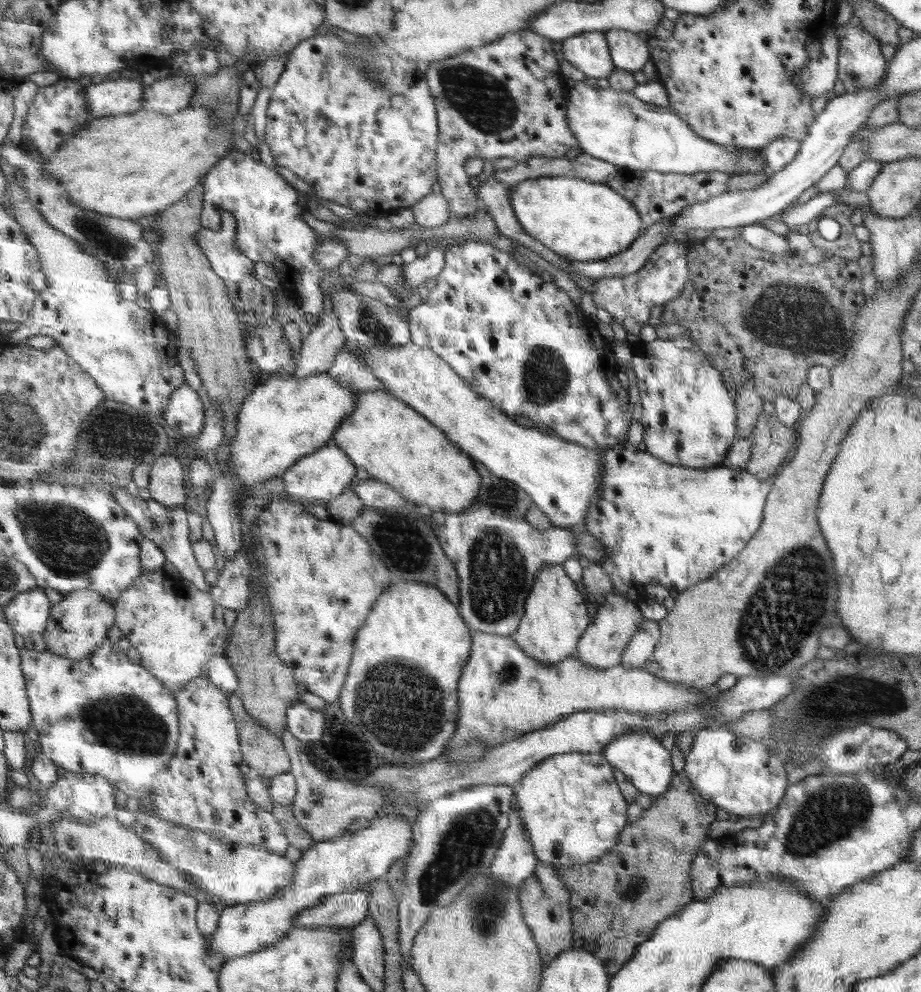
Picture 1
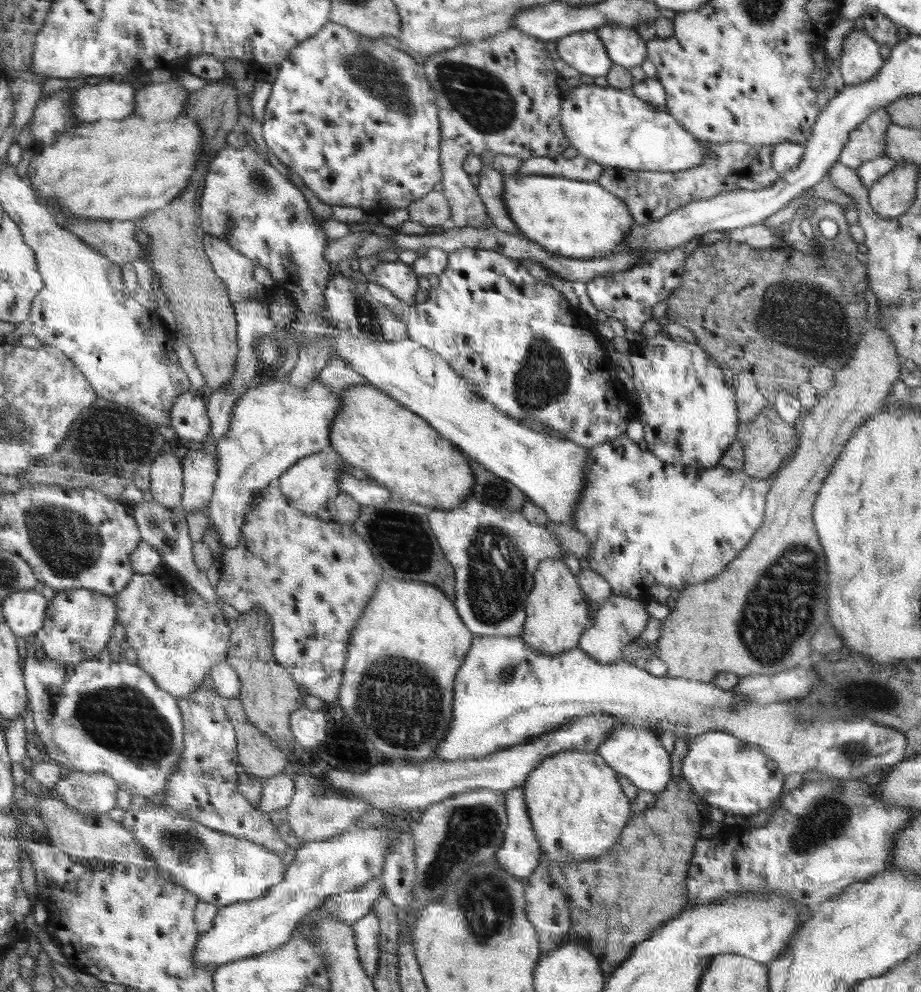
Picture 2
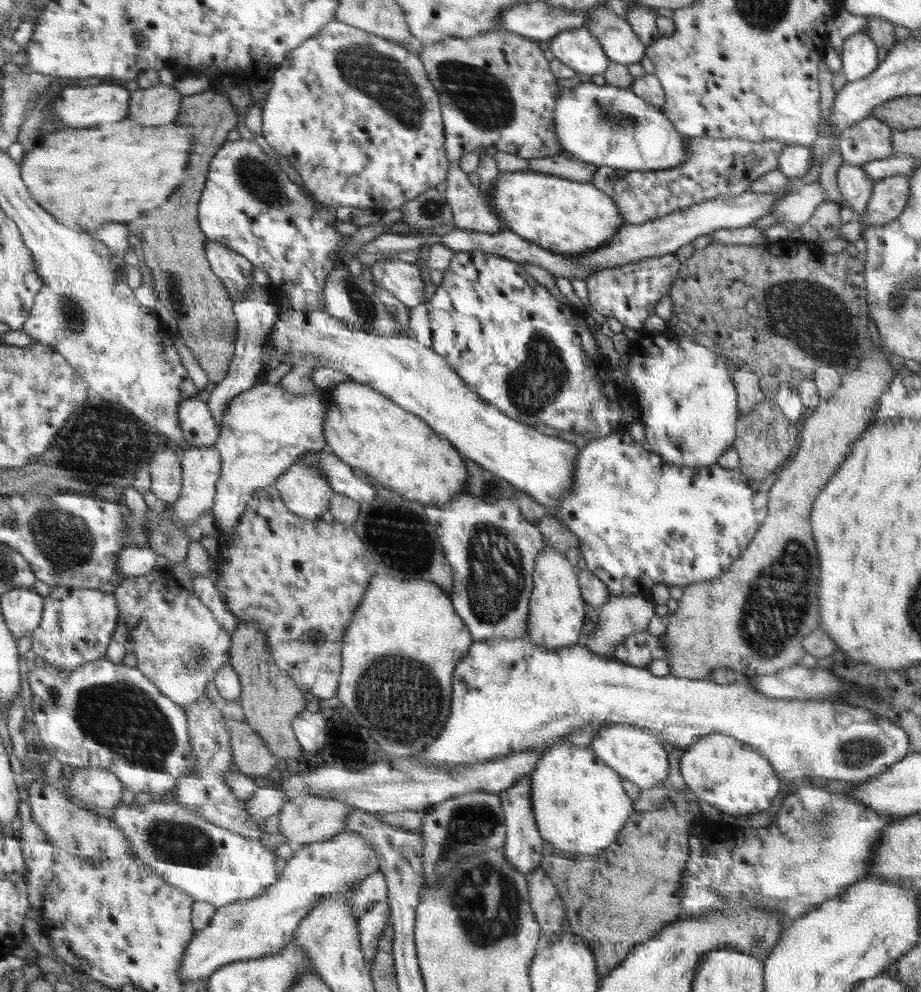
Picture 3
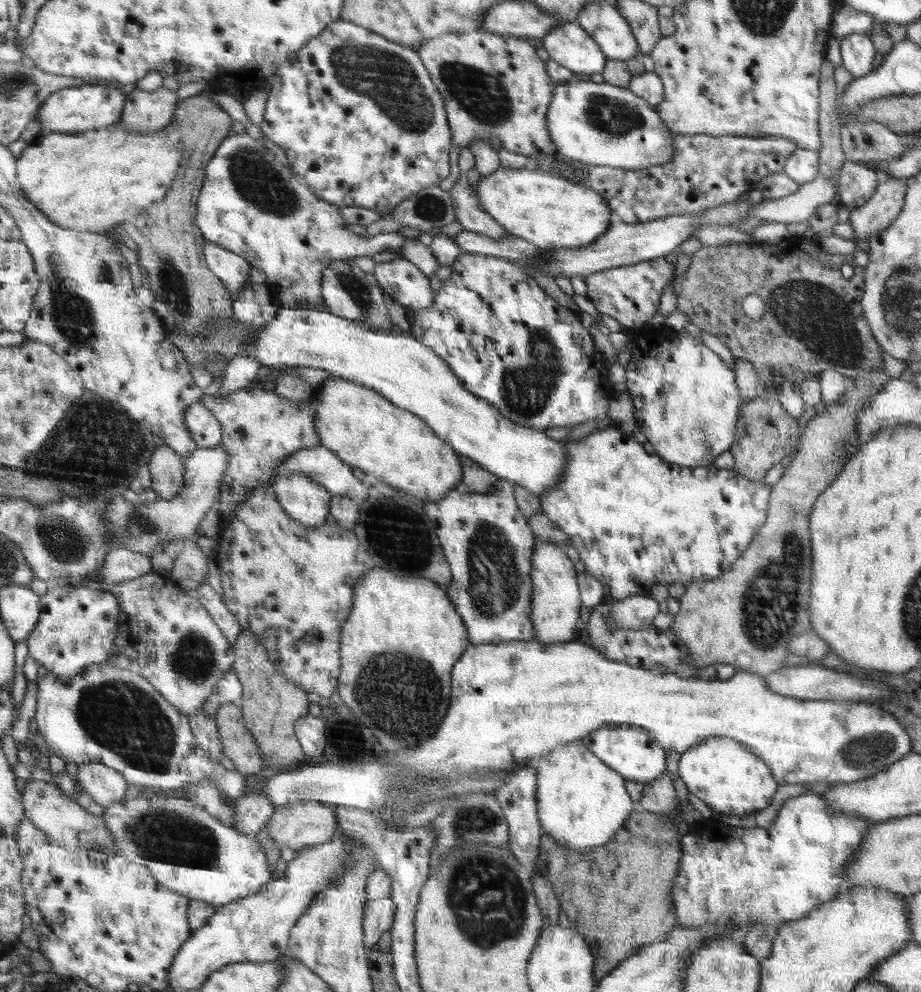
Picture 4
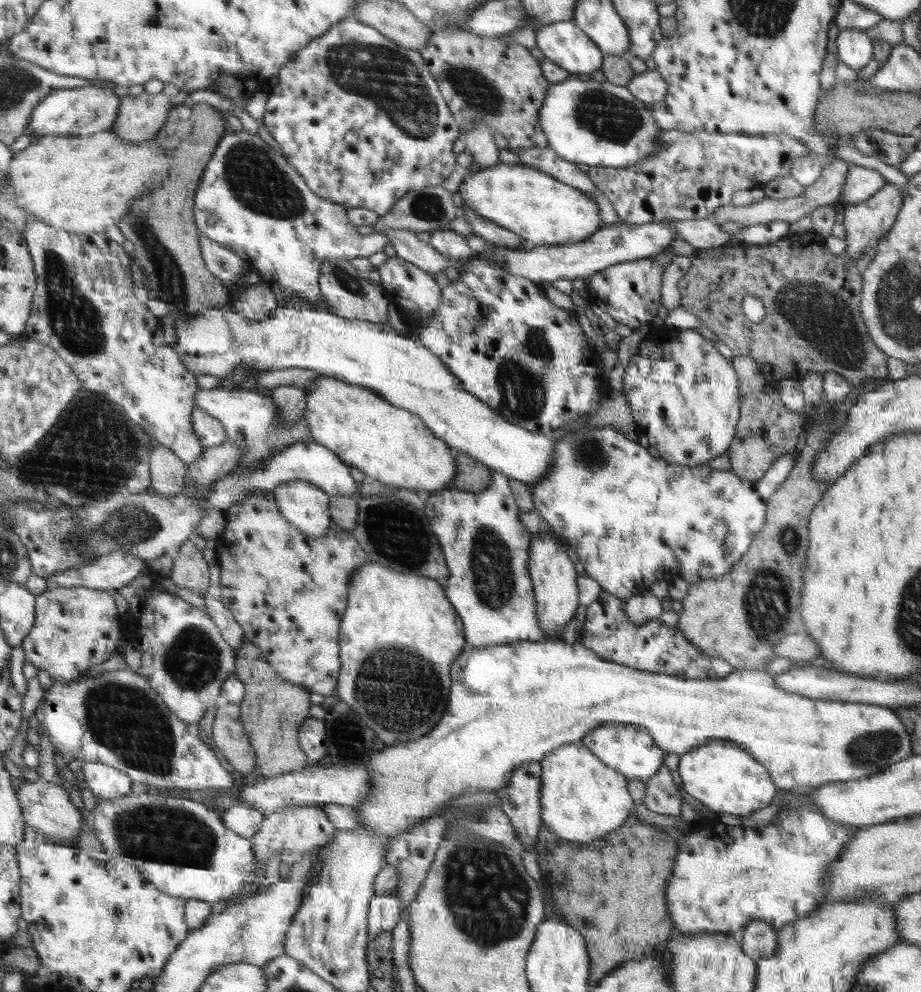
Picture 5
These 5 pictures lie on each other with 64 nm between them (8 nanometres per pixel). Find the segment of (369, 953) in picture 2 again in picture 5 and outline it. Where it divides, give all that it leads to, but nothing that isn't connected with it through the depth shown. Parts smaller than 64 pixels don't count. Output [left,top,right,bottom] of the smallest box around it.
[367,890,402,940]

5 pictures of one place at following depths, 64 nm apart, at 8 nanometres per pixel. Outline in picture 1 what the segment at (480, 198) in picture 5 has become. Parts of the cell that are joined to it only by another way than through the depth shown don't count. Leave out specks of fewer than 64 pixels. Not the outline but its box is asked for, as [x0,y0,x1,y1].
[508,176,645,261]

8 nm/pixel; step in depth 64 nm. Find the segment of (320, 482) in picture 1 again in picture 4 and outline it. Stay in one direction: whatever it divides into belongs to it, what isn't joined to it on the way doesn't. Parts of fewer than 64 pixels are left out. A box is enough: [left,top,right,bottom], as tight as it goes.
[271,474,333,527]

